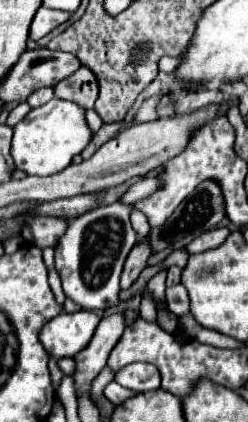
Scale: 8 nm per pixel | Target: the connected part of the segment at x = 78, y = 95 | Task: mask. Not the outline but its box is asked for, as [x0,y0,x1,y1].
[55,66,99,110]

